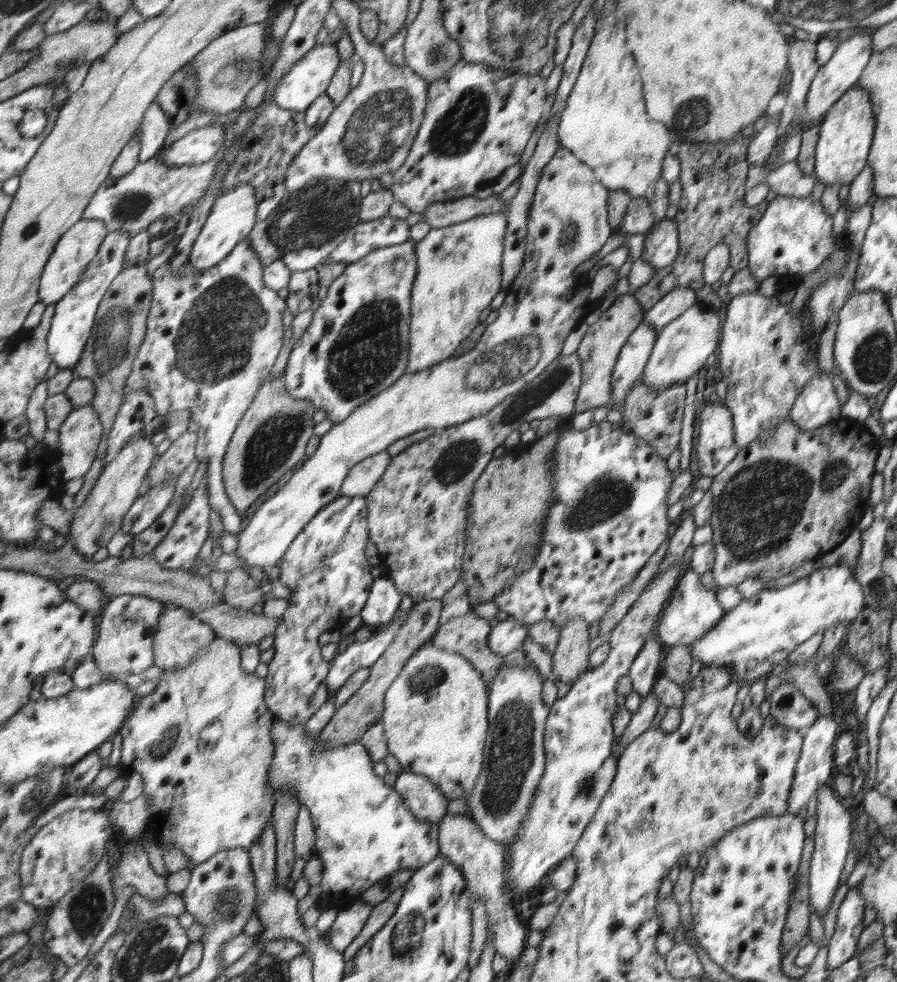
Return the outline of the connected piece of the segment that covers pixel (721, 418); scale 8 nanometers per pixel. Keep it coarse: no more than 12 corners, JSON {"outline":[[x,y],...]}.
{"outline":[[710,401],[698,411],[701,476],[719,475],[739,452],[734,417]]}

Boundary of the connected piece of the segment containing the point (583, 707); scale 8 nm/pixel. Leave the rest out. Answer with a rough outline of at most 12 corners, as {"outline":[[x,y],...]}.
{"outline":[[686,570],[654,578],[604,663],[549,706],[508,894],[572,857],[610,790],[618,684]]}

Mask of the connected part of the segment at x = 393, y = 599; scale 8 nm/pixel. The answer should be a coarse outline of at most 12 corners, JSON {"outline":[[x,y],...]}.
{"outline":[[387,575],[376,578],[359,615],[379,629],[400,613],[403,596]]}

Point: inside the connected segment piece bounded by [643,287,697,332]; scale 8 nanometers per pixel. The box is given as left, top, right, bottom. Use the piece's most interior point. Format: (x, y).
(672, 305)

